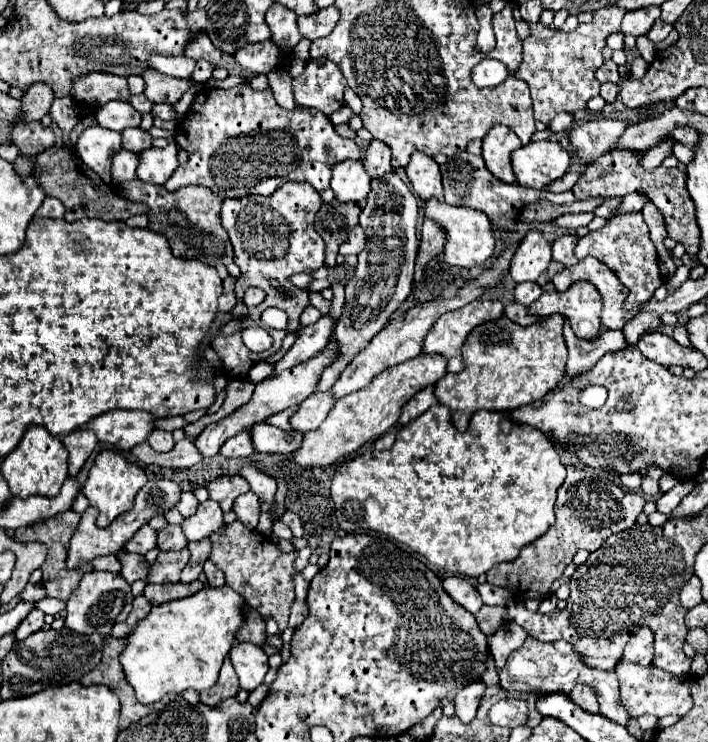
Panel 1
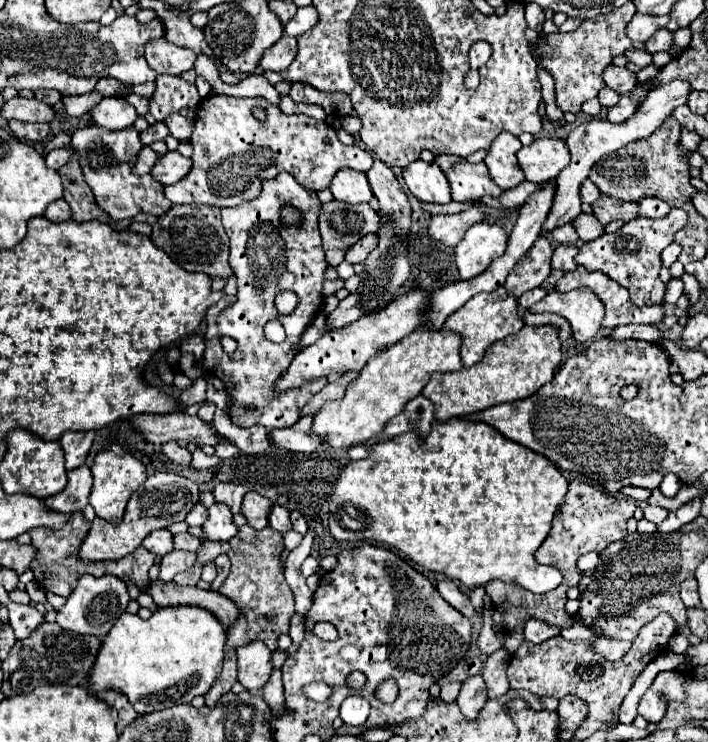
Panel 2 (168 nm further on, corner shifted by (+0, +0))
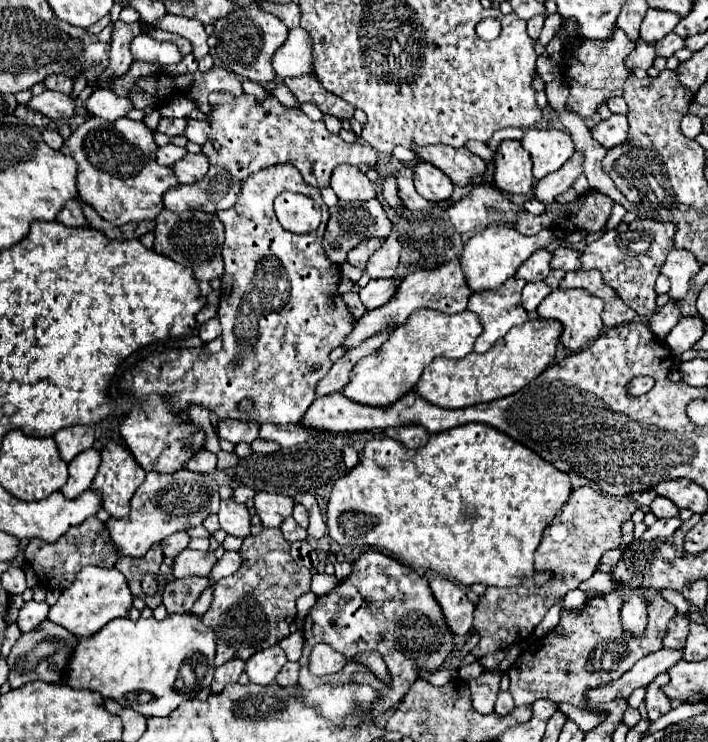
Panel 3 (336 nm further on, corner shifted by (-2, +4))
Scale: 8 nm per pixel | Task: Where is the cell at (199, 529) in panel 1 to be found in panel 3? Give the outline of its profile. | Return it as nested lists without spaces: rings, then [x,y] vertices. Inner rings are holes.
[[[227,499],[221,503],[219,523],[221,523],[221,529],[233,537],[245,539],[251,533],[249,509],[241,503],[235,503],[233,499]]]

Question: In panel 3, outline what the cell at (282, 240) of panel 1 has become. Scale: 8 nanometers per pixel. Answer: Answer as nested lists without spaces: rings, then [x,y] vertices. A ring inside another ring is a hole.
[[[283,163],[249,175],[247,179],[243,179],[235,207],[219,211],[217,217],[225,227],[225,241],[221,247],[225,273],[221,277],[219,301],[219,317],[223,325],[221,351],[209,355],[205,353],[205,349],[173,348],[163,353],[155,353],[133,365],[129,371],[125,371],[117,383],[117,389],[127,391],[129,395],[133,395],[135,401],[131,413],[119,419],[119,433],[137,465],[143,467],[147,473],[157,471],[173,475],[185,469],[185,463],[203,449],[205,431],[193,425],[189,415],[187,419],[181,419],[181,411],[187,413],[189,405],[201,405],[207,411],[215,413],[219,419],[239,419],[275,425],[299,423],[307,407],[317,397],[317,381],[323,379],[333,365],[329,359],[331,349],[339,347],[345,341],[345,337],[353,331],[351,327],[355,327],[355,317],[349,313],[343,297],[337,291],[341,281],[341,269],[337,269],[327,259],[325,249],[321,247],[329,211],[321,201],[321,193],[315,187],[307,185],[295,167]],[[287,189],[297,189],[299,193],[319,203],[323,211],[321,229],[317,229],[315,233],[297,235],[281,227],[273,211],[273,199]],[[315,363],[321,365],[317,373],[311,371]],[[243,399],[253,401],[253,409],[249,413],[239,411],[239,403]]]

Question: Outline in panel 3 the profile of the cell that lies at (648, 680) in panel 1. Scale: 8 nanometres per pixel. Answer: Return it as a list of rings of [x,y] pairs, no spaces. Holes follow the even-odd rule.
[[[667,673],[659,675],[659,677],[657,677],[653,683],[649,683],[649,687],[647,687],[645,707],[647,707],[647,717],[649,717],[649,721],[659,719],[661,715],[665,715],[665,713],[671,709],[669,697],[663,695],[663,691],[661,691],[661,685],[665,685],[665,681],[667,681]]]

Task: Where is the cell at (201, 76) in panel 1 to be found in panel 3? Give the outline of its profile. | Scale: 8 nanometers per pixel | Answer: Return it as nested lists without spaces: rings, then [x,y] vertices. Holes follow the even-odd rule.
[[[165,15],[153,23],[141,23],[141,33],[149,33],[151,29],[161,29],[161,31],[169,31],[169,33],[177,33],[181,37],[187,37],[193,43],[193,55],[195,59],[201,59],[209,53],[209,45],[207,45],[207,33],[205,27],[195,21],[195,19],[185,19],[185,17],[173,17],[173,15]]]

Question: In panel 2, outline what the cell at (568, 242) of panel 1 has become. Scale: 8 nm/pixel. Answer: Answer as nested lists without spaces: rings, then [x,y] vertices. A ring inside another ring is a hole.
[[[557,245],[553,251],[553,259],[551,265],[555,269],[563,269],[563,271],[573,271],[577,267],[575,263],[575,255],[579,253],[577,245]]]

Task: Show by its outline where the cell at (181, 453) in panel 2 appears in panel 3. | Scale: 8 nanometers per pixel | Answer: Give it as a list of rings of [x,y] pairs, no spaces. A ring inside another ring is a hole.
[[[203,449],[199,453],[199,457],[191,459],[191,463],[187,463],[187,469],[197,471],[197,473],[215,473],[217,471],[217,457],[211,451]]]

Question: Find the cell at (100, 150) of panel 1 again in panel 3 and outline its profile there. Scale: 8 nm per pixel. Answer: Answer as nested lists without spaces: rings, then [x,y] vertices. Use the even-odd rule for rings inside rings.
[[[89,117],[71,133],[61,151],[77,161],[79,197],[113,225],[157,219],[163,209],[163,195],[179,185],[173,169],[155,161],[157,143],[153,131],[143,121],[121,117],[109,123],[99,117]]]

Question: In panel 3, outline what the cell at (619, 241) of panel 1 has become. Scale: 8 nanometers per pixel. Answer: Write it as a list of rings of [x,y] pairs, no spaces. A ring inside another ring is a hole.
[[[635,219],[633,223],[619,223],[615,229],[605,231],[599,239],[591,241],[583,255],[583,269],[597,269],[603,275],[603,281],[613,287],[613,291],[623,299],[625,305],[637,311],[641,317],[651,317],[655,313],[655,279],[663,259],[673,249],[673,223],[657,223],[651,219]]]

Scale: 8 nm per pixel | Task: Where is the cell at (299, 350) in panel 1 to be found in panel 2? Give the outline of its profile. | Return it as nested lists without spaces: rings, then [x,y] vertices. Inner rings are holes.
[[[349,293],[343,301],[339,301],[337,309],[327,315],[325,333],[335,331],[335,329],[341,329],[341,327],[349,325],[351,321],[357,321],[361,315],[363,315],[363,311],[361,311],[361,307],[359,307],[359,297],[357,297],[357,293]]]

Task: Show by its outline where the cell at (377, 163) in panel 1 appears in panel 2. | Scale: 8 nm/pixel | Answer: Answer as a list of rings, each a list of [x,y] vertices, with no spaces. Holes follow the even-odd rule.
[[[375,159],[373,167],[367,171],[367,179],[371,191],[379,199],[381,213],[395,225],[397,235],[409,235],[411,205],[391,167],[381,163],[381,159]]]

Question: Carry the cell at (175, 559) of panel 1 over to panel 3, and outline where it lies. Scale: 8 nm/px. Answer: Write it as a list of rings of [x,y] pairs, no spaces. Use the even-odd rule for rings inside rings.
[[[183,551],[183,555],[179,555],[179,559],[175,559],[175,565],[173,565],[173,575],[177,579],[183,579],[183,577],[189,577],[189,575],[197,575],[197,577],[209,577],[213,565],[217,563],[217,557],[215,553],[207,551],[207,553],[201,553],[201,551]]]

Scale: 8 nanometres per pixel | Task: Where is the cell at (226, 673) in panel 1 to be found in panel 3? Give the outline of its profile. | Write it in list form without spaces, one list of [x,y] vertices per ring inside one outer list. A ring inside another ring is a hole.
[[[231,659],[225,665],[217,667],[215,675],[213,675],[213,683],[211,683],[211,693],[217,695],[217,693],[221,693],[225,689],[225,685],[237,683],[243,669],[245,669],[245,663],[241,659]]]

